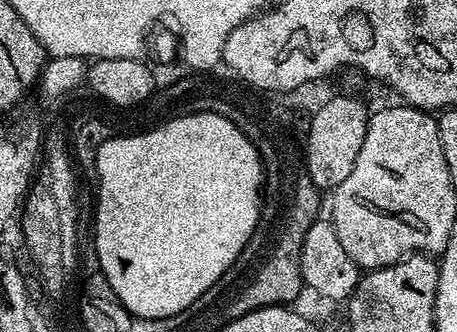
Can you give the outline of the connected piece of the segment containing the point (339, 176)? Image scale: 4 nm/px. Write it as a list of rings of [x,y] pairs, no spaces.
[[[340,94],[317,108],[316,115],[308,126],[308,151],[302,155],[302,161],[308,167],[310,180],[314,180],[317,190],[331,192],[338,184],[342,184],[342,180],[346,180],[346,176],[350,176],[350,168],[354,168],[354,160],[358,160],[358,152],[362,152],[362,140],[366,140],[369,117],[370,110],[348,94]]]

